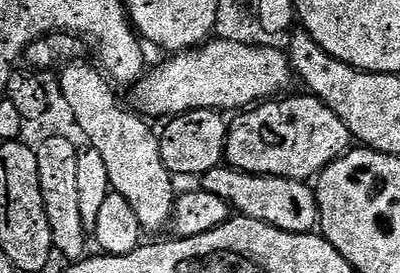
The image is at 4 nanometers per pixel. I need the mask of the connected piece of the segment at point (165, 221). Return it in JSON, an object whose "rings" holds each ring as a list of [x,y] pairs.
{"rings":[[[78,61],[60,72],[61,95],[74,121],[89,138],[86,139],[88,146],[103,153],[103,161],[111,177],[111,188],[131,201],[131,209],[135,209],[135,215],[139,217],[141,231],[161,231],[164,227],[166,230],[173,221],[173,207],[177,204],[178,192],[173,191],[174,176],[169,174],[167,165],[161,159],[158,132],[149,128],[148,118],[121,104],[120,97],[113,92],[114,84],[96,66],[84,67],[83,64]]]}

